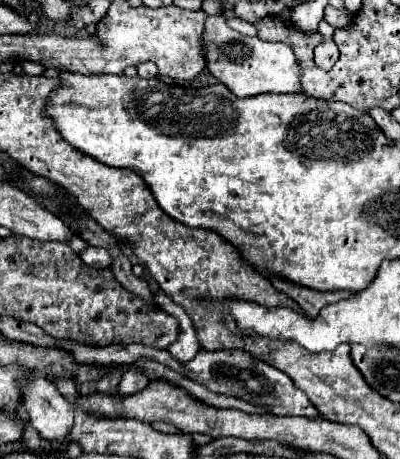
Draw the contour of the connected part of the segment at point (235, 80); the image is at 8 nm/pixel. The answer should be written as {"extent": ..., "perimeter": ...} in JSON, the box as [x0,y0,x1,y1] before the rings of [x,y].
{"extent":[201,16,301,98],"perimeter":[[[207,16],[205,32],[201,36],[205,68],[221,84],[225,84],[235,96],[249,98],[265,92],[273,94],[293,94],[301,92],[299,84],[299,64],[293,50],[281,42],[263,42],[259,38],[243,36],[227,26],[225,16]]]}

